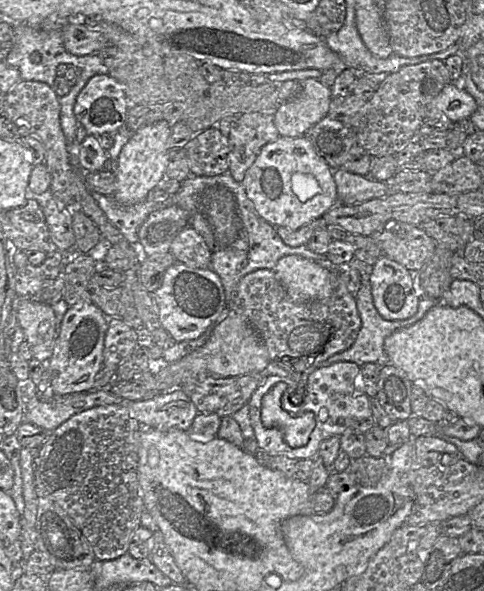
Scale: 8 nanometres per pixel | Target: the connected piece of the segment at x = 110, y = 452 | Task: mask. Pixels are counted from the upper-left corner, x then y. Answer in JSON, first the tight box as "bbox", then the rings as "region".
{"bbox":[34,405,145,561],"region":[[[121,405],[97,406],[73,415],[67,421],[57,427],[52,433],[48,434],[46,441],[38,449],[35,459],[34,487],[35,491],[42,491],[46,497],[57,503],[72,520],[74,525],[81,531],[87,543],[93,550],[95,559],[98,561],[115,560],[126,554],[129,548],[131,536],[134,531],[141,526],[141,515],[145,510],[142,490],[138,481],[138,436],[142,428],[140,423],[133,418],[128,410]]]}

